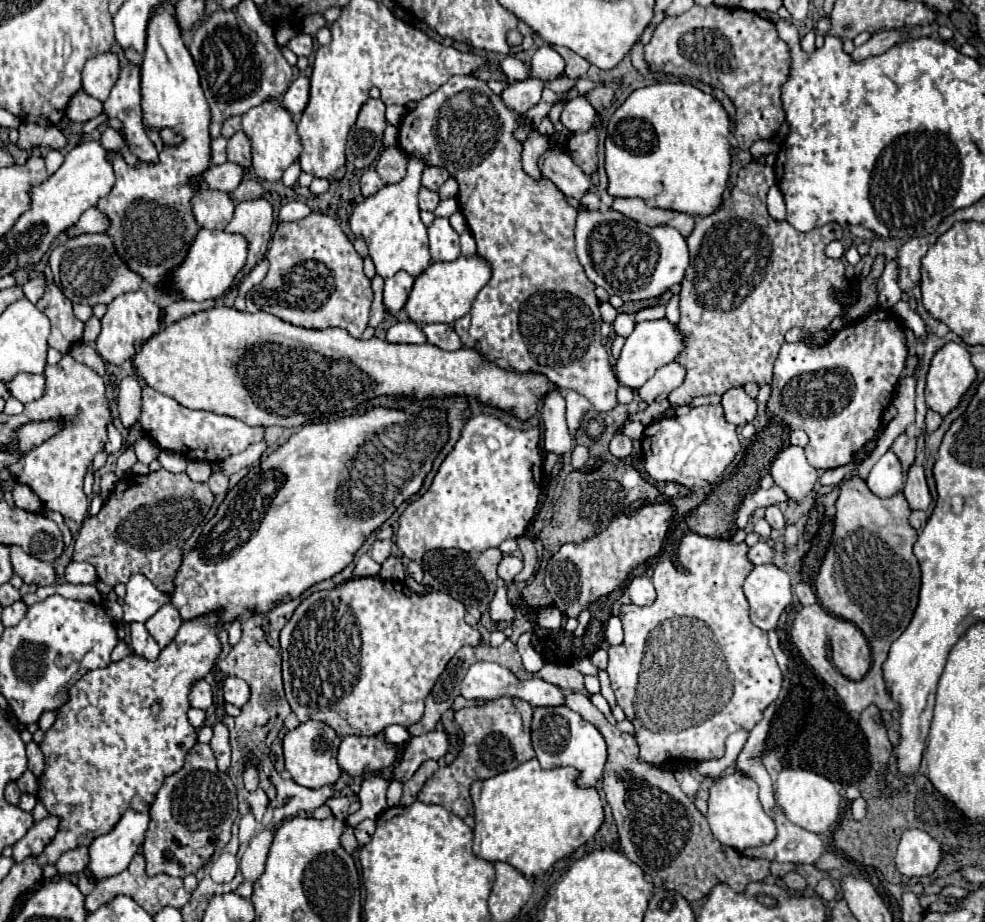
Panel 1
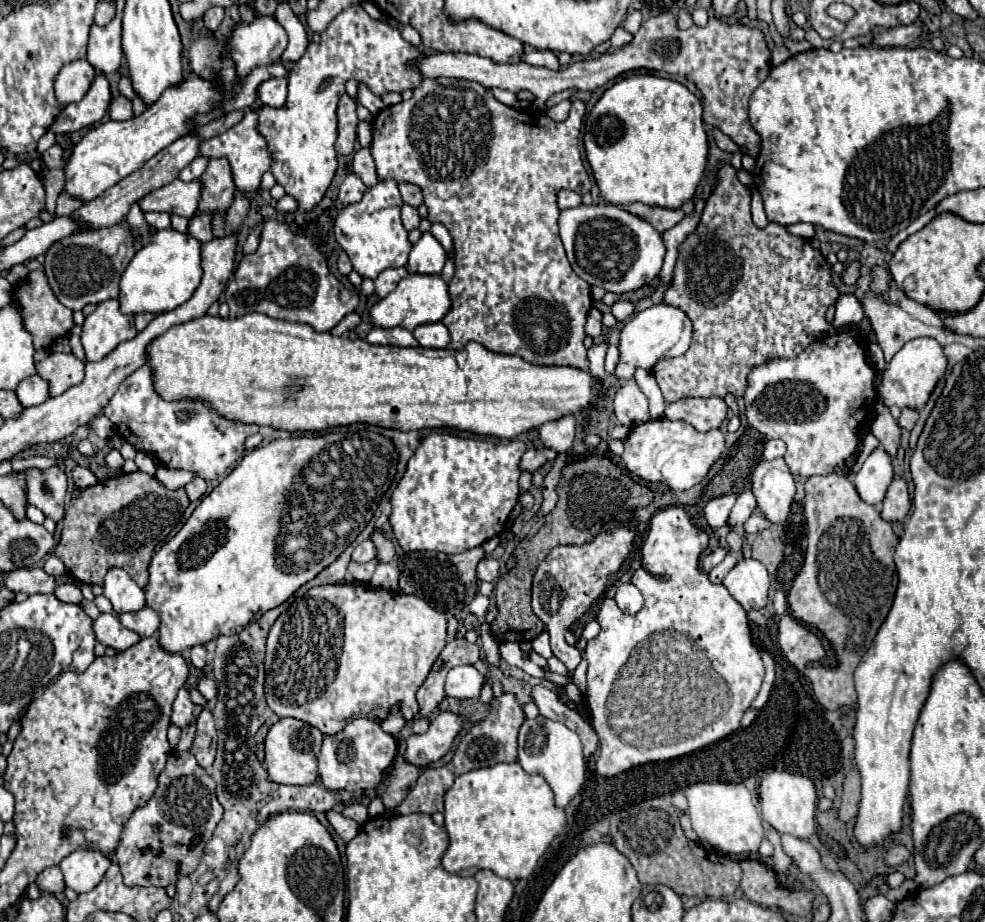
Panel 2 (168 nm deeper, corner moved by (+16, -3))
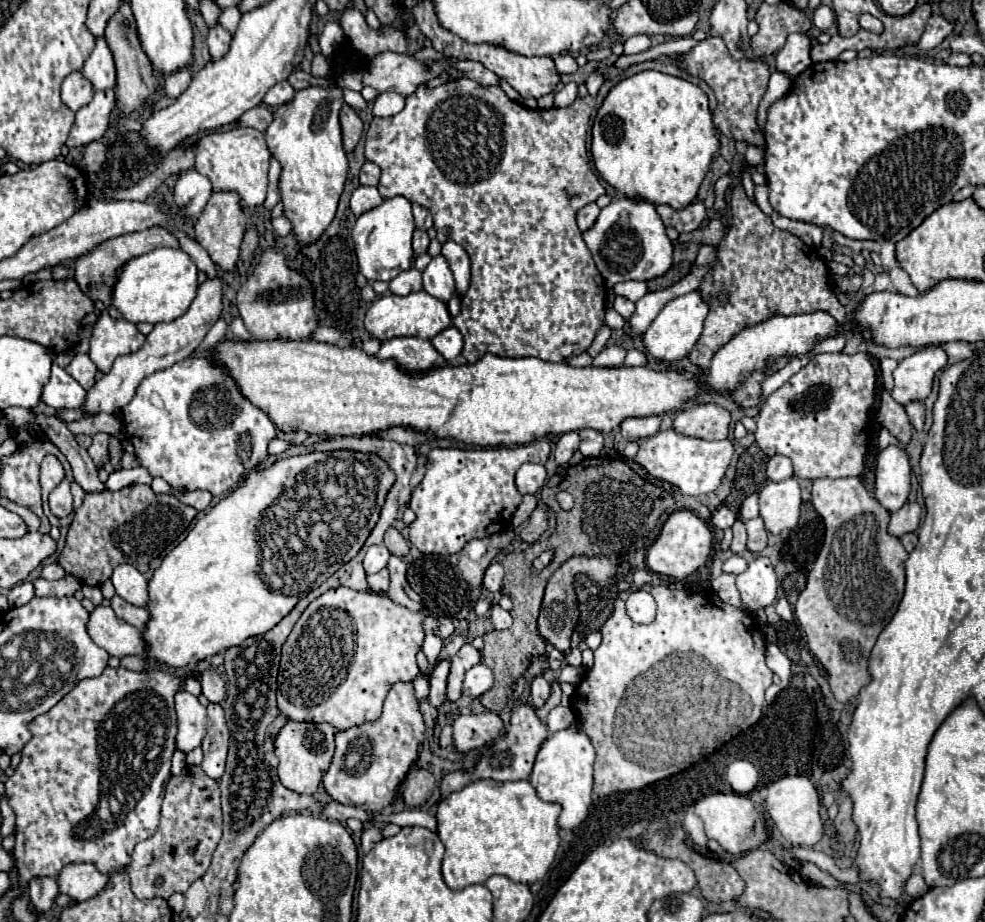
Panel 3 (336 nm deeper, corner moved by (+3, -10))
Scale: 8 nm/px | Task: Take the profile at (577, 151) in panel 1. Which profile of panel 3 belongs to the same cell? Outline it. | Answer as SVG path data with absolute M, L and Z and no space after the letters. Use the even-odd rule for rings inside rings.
M459 78L451 80L447 84L441 84L433 90L419 86L415 94L407 96L405 108L391 116L391 118L373 118L367 140L365 140L365 156L369 162L375 162L381 168L381 180L379 180L379 194L383 198L393 196L405 196L409 202L417 202L425 208L429 208L433 216L433 224L437 228L437 240L455 240L461 244L469 258L471 258L471 284L469 290L461 298L461 312L453 318L453 326L463 334L465 346L463 346L463 358L473 364L483 354L491 352L495 356L507 356L507 358L521 358L521 356L535 356L545 362L567 362L567 358L579 356L587 352L591 346L597 330L603 326L605 316L605 282L601 282L601 276L597 274L597 268L593 266L593 258L581 238L581 230L577 228L575 214L581 206L595 202L601 194L605 194L605 188L601 186L599 178L591 170L589 156L587 156L587 130L591 122L591 112L595 108L595 98L585 96L577 98L567 108L549 108L549 110L529 110L519 102L513 102L507 98L507 94L501 90L501 86L481 86L475 80Z

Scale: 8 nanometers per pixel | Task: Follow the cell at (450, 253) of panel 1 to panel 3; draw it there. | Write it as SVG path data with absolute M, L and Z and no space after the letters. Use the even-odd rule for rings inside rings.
M437 254L431 264L423 270L423 288L433 294L435 298L441 298L443 302L449 302L449 298L455 292L455 278L449 268L449 262L443 254Z

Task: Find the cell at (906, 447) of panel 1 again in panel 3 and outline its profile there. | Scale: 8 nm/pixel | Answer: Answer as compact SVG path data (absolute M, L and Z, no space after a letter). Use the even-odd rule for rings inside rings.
M881 388L881 402L879 402L879 412L877 420L881 426L885 426L903 446L911 442L911 424L905 414L905 408L897 404L887 390Z

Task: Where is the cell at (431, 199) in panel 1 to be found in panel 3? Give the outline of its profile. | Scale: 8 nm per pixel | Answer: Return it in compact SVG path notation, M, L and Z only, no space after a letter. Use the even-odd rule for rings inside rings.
M415 230L413 234L413 250L415 250L415 256L427 252L427 246L429 246L429 236L427 236L427 230Z

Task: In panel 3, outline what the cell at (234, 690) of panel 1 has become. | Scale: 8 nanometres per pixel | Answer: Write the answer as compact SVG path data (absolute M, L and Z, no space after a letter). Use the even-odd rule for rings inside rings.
M207 670L201 674L201 686L203 686L203 694L209 702L219 704L225 698L225 684L215 670Z

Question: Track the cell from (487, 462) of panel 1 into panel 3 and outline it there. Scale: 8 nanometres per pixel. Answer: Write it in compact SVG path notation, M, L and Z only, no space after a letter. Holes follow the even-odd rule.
M535 440L525 446L513 448L485 448L485 450L459 450L459 448L433 448L427 456L427 470L421 484L413 490L409 508L415 512L415 522L409 526L411 544L423 554L459 554L473 538L489 538L505 532L511 518L521 506L521 492L515 486L515 472L525 462L547 462L549 444Z

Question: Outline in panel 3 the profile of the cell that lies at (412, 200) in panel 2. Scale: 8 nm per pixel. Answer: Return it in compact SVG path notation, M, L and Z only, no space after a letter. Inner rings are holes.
M413 204L413 218L415 218L415 226L417 228L423 228L423 230L429 230L433 226L433 218L431 218L431 212L421 206L421 204Z

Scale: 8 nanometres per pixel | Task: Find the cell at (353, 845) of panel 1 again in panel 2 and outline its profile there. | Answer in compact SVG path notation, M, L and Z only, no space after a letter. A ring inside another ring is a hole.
M352 803L352 805L346 805L342 814L345 817L354 819L359 825L363 825L368 818L367 807L364 807L362 803Z

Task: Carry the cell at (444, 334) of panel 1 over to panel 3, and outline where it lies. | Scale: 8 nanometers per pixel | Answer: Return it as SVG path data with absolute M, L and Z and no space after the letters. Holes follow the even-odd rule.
M449 326L445 328L441 334L437 334L433 340L433 346L435 350L447 360L447 362L453 362L461 356L461 350L463 350L463 338L461 338L461 332L455 328L455 326Z

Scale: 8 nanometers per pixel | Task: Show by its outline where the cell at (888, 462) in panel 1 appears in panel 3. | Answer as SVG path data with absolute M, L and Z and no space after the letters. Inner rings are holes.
M887 446L877 456L875 498L889 512L899 510L909 496L911 466L901 446Z

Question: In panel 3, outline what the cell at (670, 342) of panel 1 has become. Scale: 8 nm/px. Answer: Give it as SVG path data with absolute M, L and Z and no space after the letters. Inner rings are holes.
M689 292L685 296L679 296L671 300L651 322L651 326L643 334L643 346L645 352L655 360L655 362L679 362L681 358L687 358L689 352L697 346L701 332L703 332L703 320L707 316L709 308L703 302L701 294Z

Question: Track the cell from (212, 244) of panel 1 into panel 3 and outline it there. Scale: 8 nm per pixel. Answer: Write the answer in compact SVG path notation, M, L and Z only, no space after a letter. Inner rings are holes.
M169 246L151 250L149 254L141 254L123 266L121 278L113 288L113 306L117 306L125 320L135 324L171 322L183 316L195 300L199 290L197 274L199 270L185 250Z

